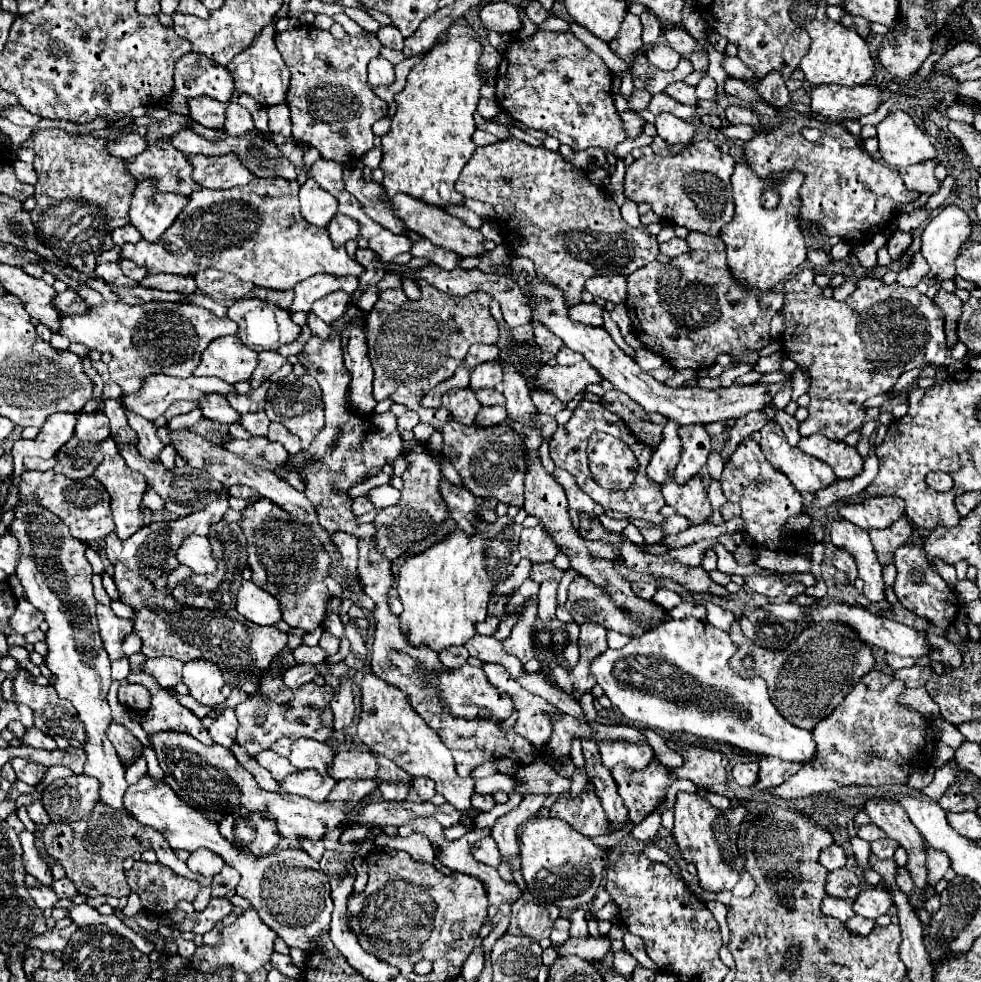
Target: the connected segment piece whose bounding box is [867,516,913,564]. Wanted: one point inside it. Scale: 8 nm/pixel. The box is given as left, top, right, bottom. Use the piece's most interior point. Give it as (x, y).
(885, 541)

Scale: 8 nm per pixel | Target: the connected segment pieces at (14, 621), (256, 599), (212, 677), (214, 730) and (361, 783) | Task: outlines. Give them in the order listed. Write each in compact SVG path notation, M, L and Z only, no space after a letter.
M20 598L15 616L11 616L11 628L15 630L15 634L27 634L37 630L43 621L43 613L37 610L29 600Z
M243 582L237 594L237 608L243 618L251 620L253 624L275 626L281 620L281 608L277 598L269 592L257 588L253 582Z
M209 660L187 662L183 666L183 682L187 684L191 696L203 706L217 706L225 702L221 696L221 688L225 686L223 670L215 668Z
M225 708L209 726L209 736L213 738L215 744L221 744L225 748L229 748L233 744L237 732L237 718L233 708Z
M341 780L331 790L327 800L343 800L343 802L359 802L367 794L371 794L379 784L375 780Z

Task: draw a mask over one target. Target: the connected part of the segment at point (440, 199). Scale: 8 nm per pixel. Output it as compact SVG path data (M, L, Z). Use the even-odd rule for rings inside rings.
M459 36L459 38L447 38L439 40L431 52L423 54L421 62L413 66L413 70L407 76L405 88L395 96L397 112L391 118L391 130L381 138L383 142L383 160L381 170L385 174L383 188L387 196L393 196L397 192L405 192L417 200L423 200L427 204L435 206L447 206L447 204L463 204L463 196L455 192L455 182L459 178L459 172L467 164L467 160L475 152L475 144L471 140L471 134L475 132L475 120L473 112L479 102L479 90L483 86L483 78L479 74L479 56L483 52L483 46L477 36Z

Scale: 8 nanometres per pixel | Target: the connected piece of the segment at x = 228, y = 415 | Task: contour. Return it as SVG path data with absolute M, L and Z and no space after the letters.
M209 394L207 398L203 398L199 402L203 416L217 422L217 424L233 424L241 420L241 414L237 410L231 408L231 404L227 402L225 396L221 394Z

